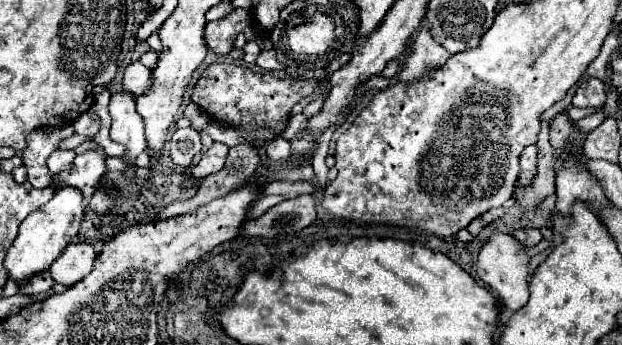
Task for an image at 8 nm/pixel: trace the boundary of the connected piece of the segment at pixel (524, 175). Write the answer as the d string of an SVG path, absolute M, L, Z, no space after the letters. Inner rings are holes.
M537 145L525 147L521 153L521 175L519 175L519 183L525 185L527 181L531 181L531 177L535 175L535 165L537 165Z

